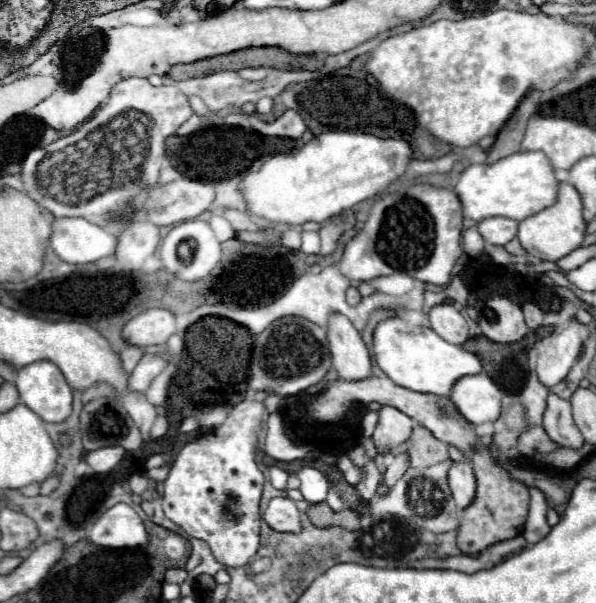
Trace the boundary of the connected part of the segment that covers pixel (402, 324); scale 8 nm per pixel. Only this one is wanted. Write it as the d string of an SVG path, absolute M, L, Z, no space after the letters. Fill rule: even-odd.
M391 317L381 321L373 331L373 353L379 369L391 377L397 385L419 391L419 393L435 393L449 395L453 383L465 375L483 373L483 367L477 355L463 351L463 347L447 343L429 327L409 325L401 317Z

